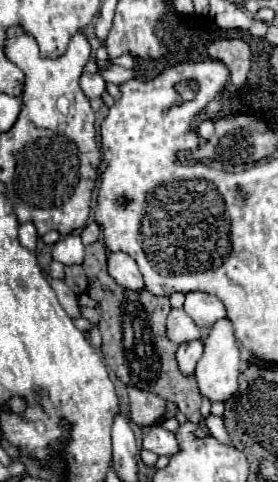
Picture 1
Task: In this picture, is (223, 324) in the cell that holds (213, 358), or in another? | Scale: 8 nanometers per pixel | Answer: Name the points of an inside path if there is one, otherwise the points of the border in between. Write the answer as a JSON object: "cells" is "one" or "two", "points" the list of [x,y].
{"cells":"one","points":[[221,341]]}

